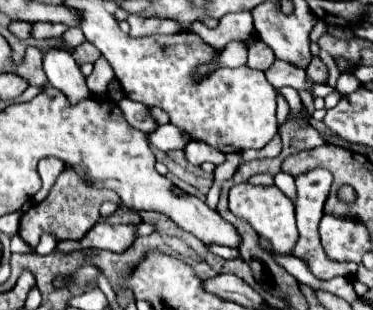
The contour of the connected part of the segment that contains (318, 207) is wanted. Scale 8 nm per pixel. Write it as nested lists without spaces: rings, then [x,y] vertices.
[[[311,170],[307,174],[299,174],[295,176],[295,188],[297,188],[297,200],[295,200],[295,218],[297,218],[297,230],[299,230],[299,238],[297,238],[297,244],[293,248],[293,256],[295,258],[301,258],[307,262],[311,274],[319,280],[331,280],[335,276],[341,276],[341,278],[347,278],[347,280],[353,280],[355,278],[355,272],[357,272],[357,264],[355,262],[337,262],[337,260],[331,260],[325,252],[323,252],[323,246],[321,246],[321,240],[319,240],[319,220],[323,216],[323,204],[329,196],[329,190],[331,190],[331,182],[333,182],[333,176],[331,172],[327,170]]]

